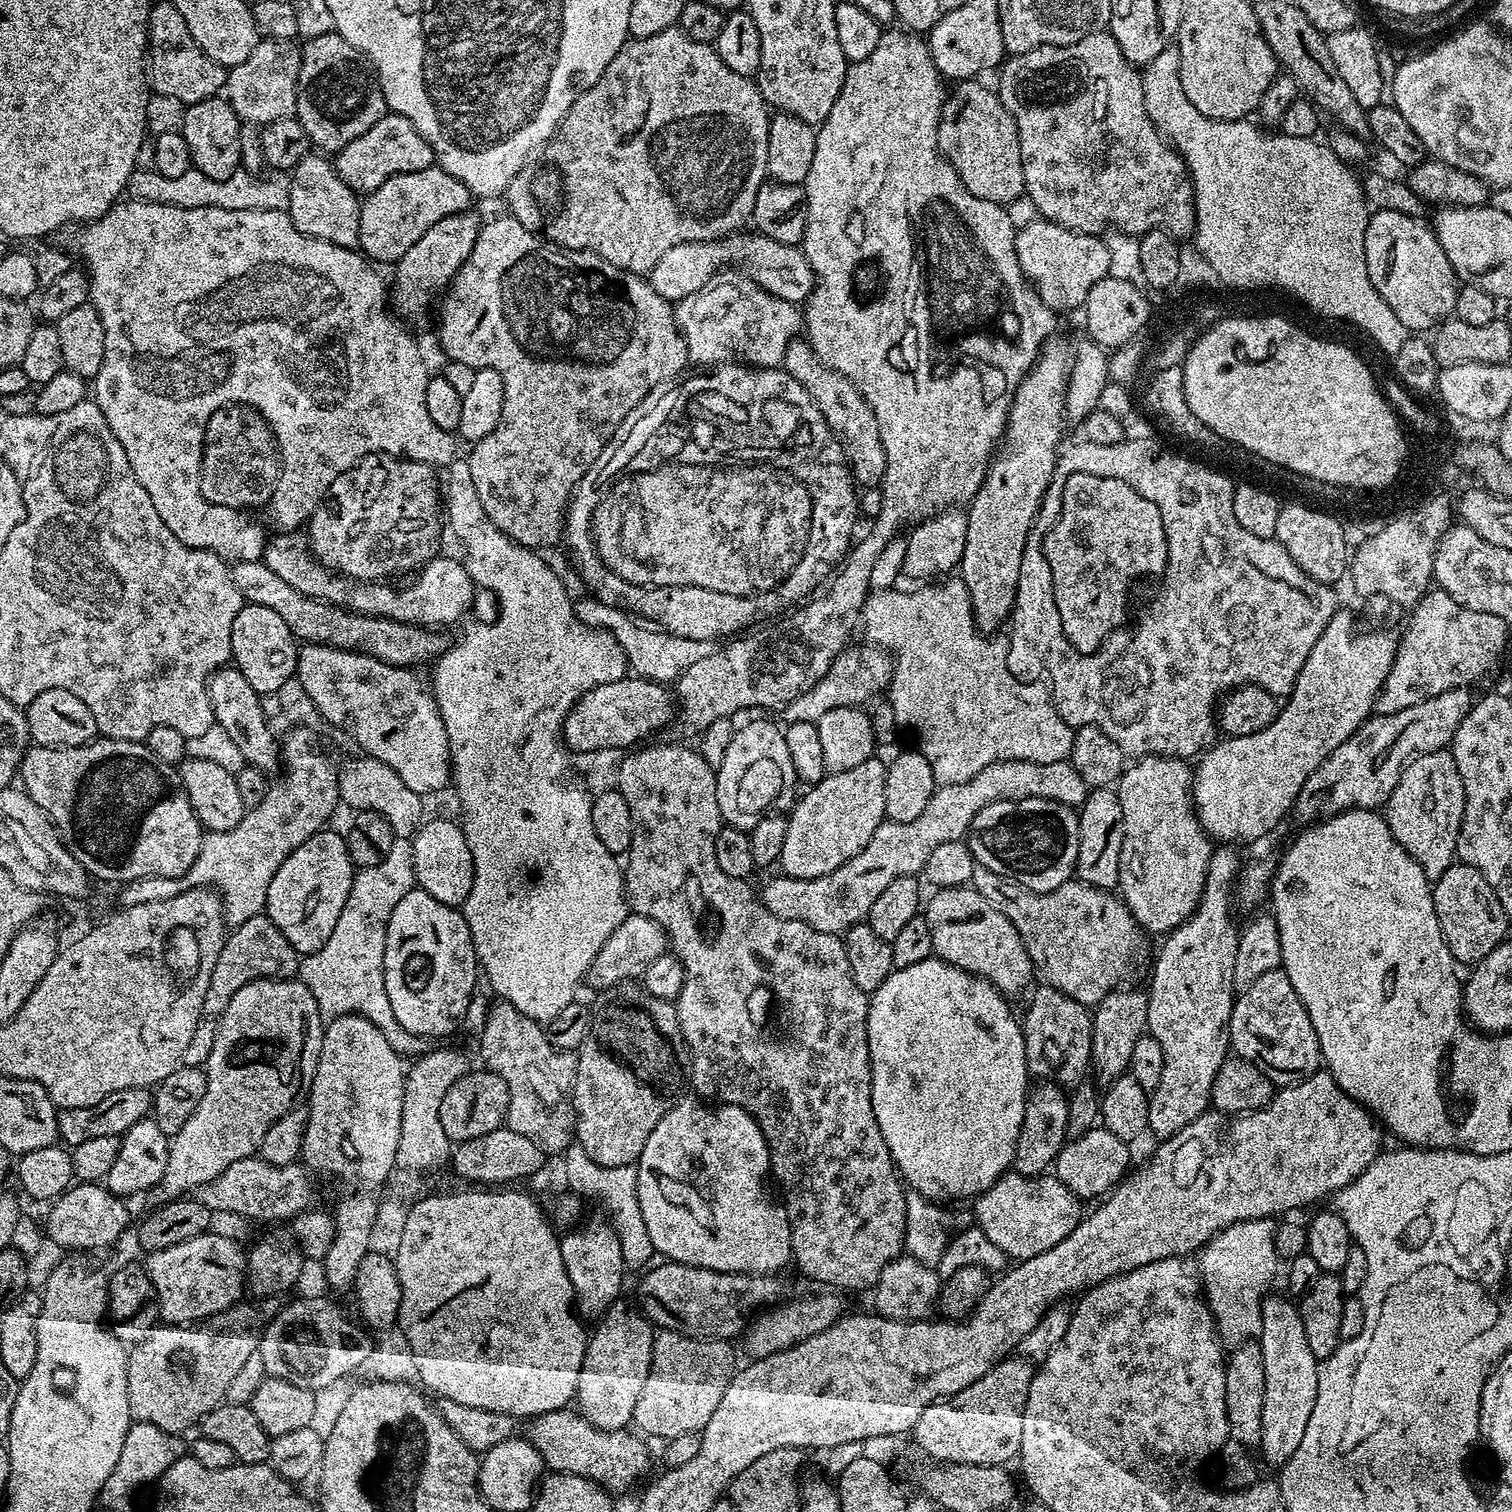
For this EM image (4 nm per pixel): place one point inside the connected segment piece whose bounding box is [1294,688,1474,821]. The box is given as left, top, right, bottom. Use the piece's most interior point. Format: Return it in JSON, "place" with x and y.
{"place":[1362,773]}

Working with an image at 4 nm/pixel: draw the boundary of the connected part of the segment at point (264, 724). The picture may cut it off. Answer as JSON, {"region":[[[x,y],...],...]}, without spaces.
{"region":[[[225,666],[208,679],[208,697],[216,719],[215,727],[230,734],[230,739],[238,745],[238,751],[242,753],[245,765],[269,774],[279,773],[282,768],[282,744],[278,736],[276,740],[271,726],[268,725],[271,723],[262,710],[261,693],[256,692],[254,686],[246,682],[246,678],[242,678],[235,666]]]}

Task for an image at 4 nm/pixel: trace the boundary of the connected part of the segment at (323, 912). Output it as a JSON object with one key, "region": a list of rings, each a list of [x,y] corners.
{"region":[[[321,830],[306,838],[306,842],[278,866],[278,874],[274,874],[270,882],[266,914],[301,957],[315,955],[330,941],[330,934],[350,894],[353,875],[348,841],[331,830]]]}

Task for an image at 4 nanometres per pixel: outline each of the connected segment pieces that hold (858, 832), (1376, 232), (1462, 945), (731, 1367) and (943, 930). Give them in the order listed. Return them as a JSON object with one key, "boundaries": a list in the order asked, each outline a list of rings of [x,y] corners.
{"boundaries":[[[[873,758],[862,762],[859,766],[854,766],[854,770],[842,770],[841,772],[830,772],[823,776],[821,780],[811,785],[807,789],[808,793],[797,802],[792,808],[792,813],[787,813],[786,819],[786,843],[782,846],[782,854],[778,861],[778,868],[783,875],[789,876],[797,880],[798,878],[822,878],[822,874],[830,874],[830,870],[838,870],[838,866],[842,866],[842,862],[846,862],[850,858],[854,858],[854,854],[858,854],[858,850],[862,850],[862,846],[866,846],[866,842],[870,842],[870,838],[874,838],[874,830],[878,830],[878,826],[883,824],[886,817],[886,774],[888,773],[888,765],[882,759]]],[[[1395,210],[1373,211],[1368,218],[1364,243],[1366,270],[1370,274],[1370,282],[1374,282],[1374,290],[1382,294],[1386,306],[1390,306],[1394,314],[1398,314],[1402,326],[1406,326],[1412,334],[1427,333],[1427,328],[1435,329],[1456,311],[1456,272],[1450,266],[1450,258],[1446,258],[1446,250],[1442,250],[1435,231],[1424,224],[1423,219],[1408,217]]],[[[1457,862],[1450,865],[1446,874],[1442,874],[1432,884],[1432,897],[1444,941],[1446,946],[1450,946],[1450,954],[1457,965],[1476,965],[1486,958],[1486,954],[1490,954],[1490,950],[1504,943],[1509,935],[1510,917],[1506,910],[1502,910],[1498,894],[1490,890],[1490,882],[1486,882],[1486,878],[1482,878],[1482,874],[1472,864]]],[[[657,1331],[652,1338],[652,1361],[646,1374],[646,1386],[642,1386],[642,1394],[638,1394],[638,1406],[634,1406],[632,1424],[645,1437],[661,1436],[664,1442],[678,1438],[678,1434],[703,1433],[718,1402],[722,1402],[722,1394],[726,1394],[726,1386],[730,1386],[738,1371],[732,1346],[726,1340],[701,1340],[694,1336],[684,1336],[681,1332]]],[[[971,886],[937,888],[931,894],[933,896],[926,900],[926,915],[930,938],[934,938],[932,950],[939,959],[981,976],[1008,998],[1013,998],[1033,983],[1034,965],[1030,954],[1018,930],[1014,930],[1010,918],[1006,918],[1002,910],[986,902],[986,898]]]]}

